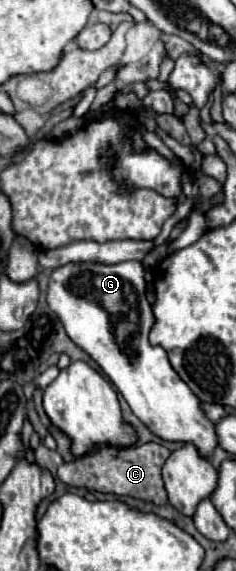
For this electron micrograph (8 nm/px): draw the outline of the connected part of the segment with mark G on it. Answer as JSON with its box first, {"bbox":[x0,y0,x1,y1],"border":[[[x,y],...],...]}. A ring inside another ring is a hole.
{"bbox":[47,262,219,458],"border":[[[141,262],[119,264],[65,264],[53,270],[47,288],[47,304],[59,316],[67,336],[83,348],[109,376],[109,380],[123,394],[133,414],[161,440],[195,444],[201,456],[211,458],[219,446],[215,424],[205,416],[199,398],[187,388],[167,360],[167,352],[149,342],[149,330],[153,326],[151,304],[145,298],[145,280]]]}

